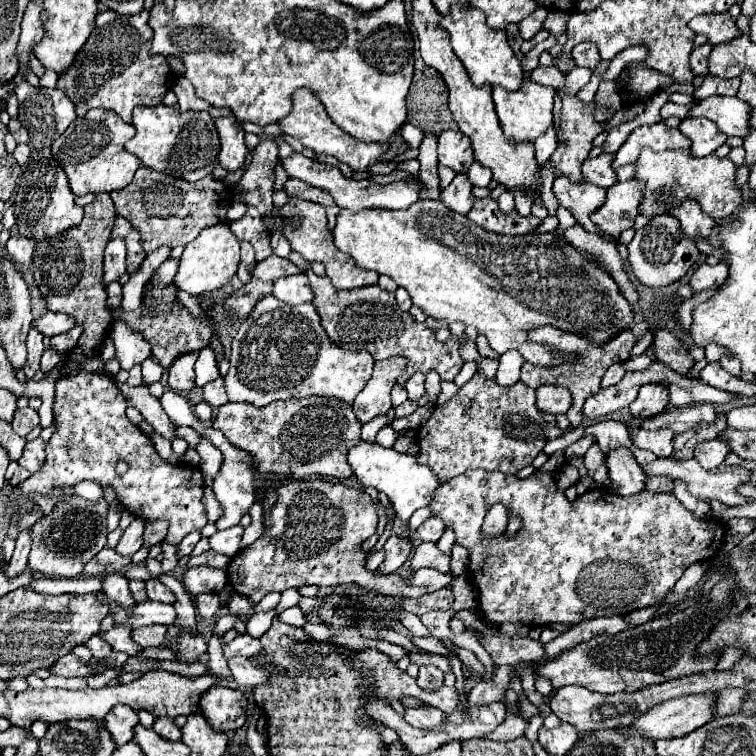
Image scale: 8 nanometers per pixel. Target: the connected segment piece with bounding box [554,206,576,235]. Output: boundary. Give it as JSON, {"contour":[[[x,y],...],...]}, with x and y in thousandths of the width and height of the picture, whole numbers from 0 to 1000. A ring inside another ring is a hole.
{"contour":[[[743,272],[737,276],[737,288],[739,291],[739,298],[733,304],[733,308],[738,308],[738,311],[743,311],[751,300],[755,300],[762,295],[762,291],[754,279]]]}

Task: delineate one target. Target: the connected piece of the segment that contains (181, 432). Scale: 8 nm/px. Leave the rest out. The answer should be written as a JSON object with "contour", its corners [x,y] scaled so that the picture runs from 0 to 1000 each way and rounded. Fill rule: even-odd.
{"contour":[[[233,565],[233,578],[238,578],[238,581],[246,581],[254,591],[259,591],[262,586],[265,586],[265,581],[267,581],[267,575],[265,573],[259,573],[259,567],[238,567],[238,565]]]}

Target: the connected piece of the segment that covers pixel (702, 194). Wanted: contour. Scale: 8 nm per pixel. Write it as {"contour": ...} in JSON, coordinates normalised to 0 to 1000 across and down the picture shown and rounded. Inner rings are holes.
{"contour":[[[852,197],[841,213],[844,229],[841,237],[854,239],[852,266],[847,271],[849,284],[876,284],[884,276],[892,276],[907,263],[918,263],[926,269],[929,279],[942,290],[958,290],[968,284],[981,269],[981,253],[974,245],[974,218],[963,208],[915,208],[910,197],[876,200],[865,202],[862,197]]]}

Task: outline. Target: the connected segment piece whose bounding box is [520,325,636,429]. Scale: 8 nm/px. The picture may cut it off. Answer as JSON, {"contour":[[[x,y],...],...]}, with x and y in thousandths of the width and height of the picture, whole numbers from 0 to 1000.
{"contour":[[[728,430],[714,433],[714,435],[706,435],[704,440],[698,440],[698,446],[704,446],[709,454],[722,454],[722,456],[735,459],[738,467],[743,467],[743,470],[762,470],[765,472],[762,483],[759,480],[743,480],[741,485],[712,485],[712,483],[704,483],[704,480],[693,480],[690,483],[690,496],[688,496],[688,504],[693,509],[698,509],[701,515],[712,515],[717,507],[730,507],[730,509],[743,509],[743,512],[749,512],[757,520],[759,533],[757,533],[757,538],[749,546],[749,550],[754,554],[754,567],[762,567],[770,560],[771,550],[767,546],[770,533],[775,530],[775,525],[780,520],[788,520],[794,515],[794,504],[796,504],[802,488],[807,483],[812,483],[812,480],[825,480],[833,472],[833,464],[836,464],[836,459],[841,454],[841,446],[836,443],[836,438],[828,438],[828,440],[820,440],[804,456],[788,459],[788,456],[783,456],[772,446],[741,440],[738,435],[730,435]]]}

